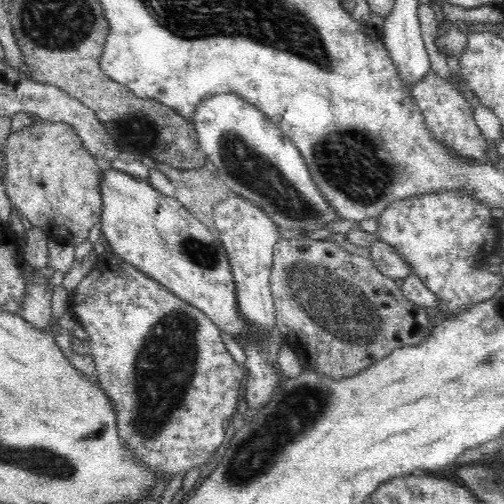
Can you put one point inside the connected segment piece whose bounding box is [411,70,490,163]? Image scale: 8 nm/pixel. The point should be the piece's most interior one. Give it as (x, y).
(447, 114)

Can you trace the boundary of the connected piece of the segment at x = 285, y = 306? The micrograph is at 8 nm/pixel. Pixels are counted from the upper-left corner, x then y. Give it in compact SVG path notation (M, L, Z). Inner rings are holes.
M299 235L295 239L280 238L273 248L273 259L274 262L269 281L270 291L272 291L272 297L274 297L276 327L285 335L286 344L294 349L294 352L298 355L298 359L300 359L300 363L305 369L316 371L316 373L320 373L320 375L330 377L334 380L351 378L359 374L362 370L368 369L372 364L387 358L394 350L408 346L417 346L427 338L428 324L430 324L430 321L428 320L429 316L428 312L426 312L426 307L416 305L414 302L408 300L395 280L380 273L376 269L376 265L372 262L372 259L368 258L364 252L356 255L346 251L332 241L313 240L308 238L308 236Z

